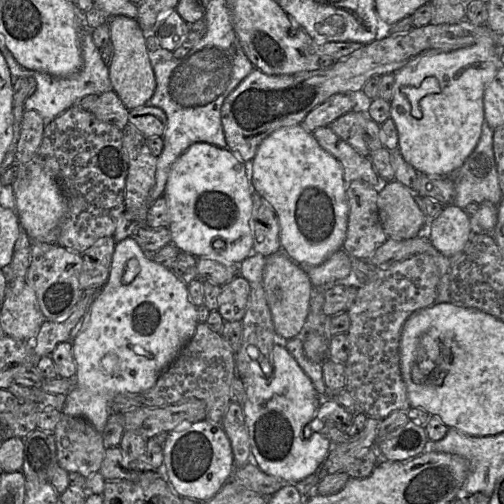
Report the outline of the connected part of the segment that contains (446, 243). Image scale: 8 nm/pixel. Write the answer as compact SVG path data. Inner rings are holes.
M454 204L444 205L438 215L428 220L426 231L431 244L451 258L465 247L472 235L470 216Z

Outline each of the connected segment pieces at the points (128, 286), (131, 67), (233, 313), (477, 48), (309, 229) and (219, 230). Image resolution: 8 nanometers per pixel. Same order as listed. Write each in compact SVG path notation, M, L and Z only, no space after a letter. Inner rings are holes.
M127 237L115 243L109 277L102 288L99 296L93 302L88 320L83 324L83 328L73 339L73 358L76 364L75 388L66 396L62 409L63 414L83 417L88 420L94 428L102 433L109 416L112 414L109 408L109 401L112 396L119 393L144 393L152 388L164 370L174 361L185 344L194 336L198 324L197 306L189 299L188 285L181 281L170 269L156 263L150 254L145 253L133 237Z
M125 16L108 18L110 38L113 47L112 62L109 66L109 79L112 91L129 109L136 109L147 105L154 94L156 80L153 66L146 47L146 40L137 20Z
M241 275L221 286L218 297L218 312L224 321L241 321L245 315L250 283Z
M481 37L468 47L419 57L394 73L394 95L390 101L390 118L398 133L397 149L404 160L419 174L447 176L460 168L473 152L485 120L484 92L500 66L499 51L493 37Z
M301 125L282 127L267 136L258 146L252 159L252 185L257 193L275 210L280 226L281 249L302 267L317 266L342 249L349 206L346 182L339 161L324 150L312 133Z
M196 142L191 144L172 164L169 170L169 175L167 178L163 196L165 197L168 205L169 224L167 228L170 232L171 243L175 245L179 249L179 251L191 254L197 259L206 258L219 263L229 263L234 265L239 265L243 260L245 260L253 253L253 235L251 229L253 202L246 176L245 165L244 162L228 148L219 148L218 146L215 146L213 144L204 142ZM215 239L222 239L225 243L224 248L215 249L212 246L212 243Z

